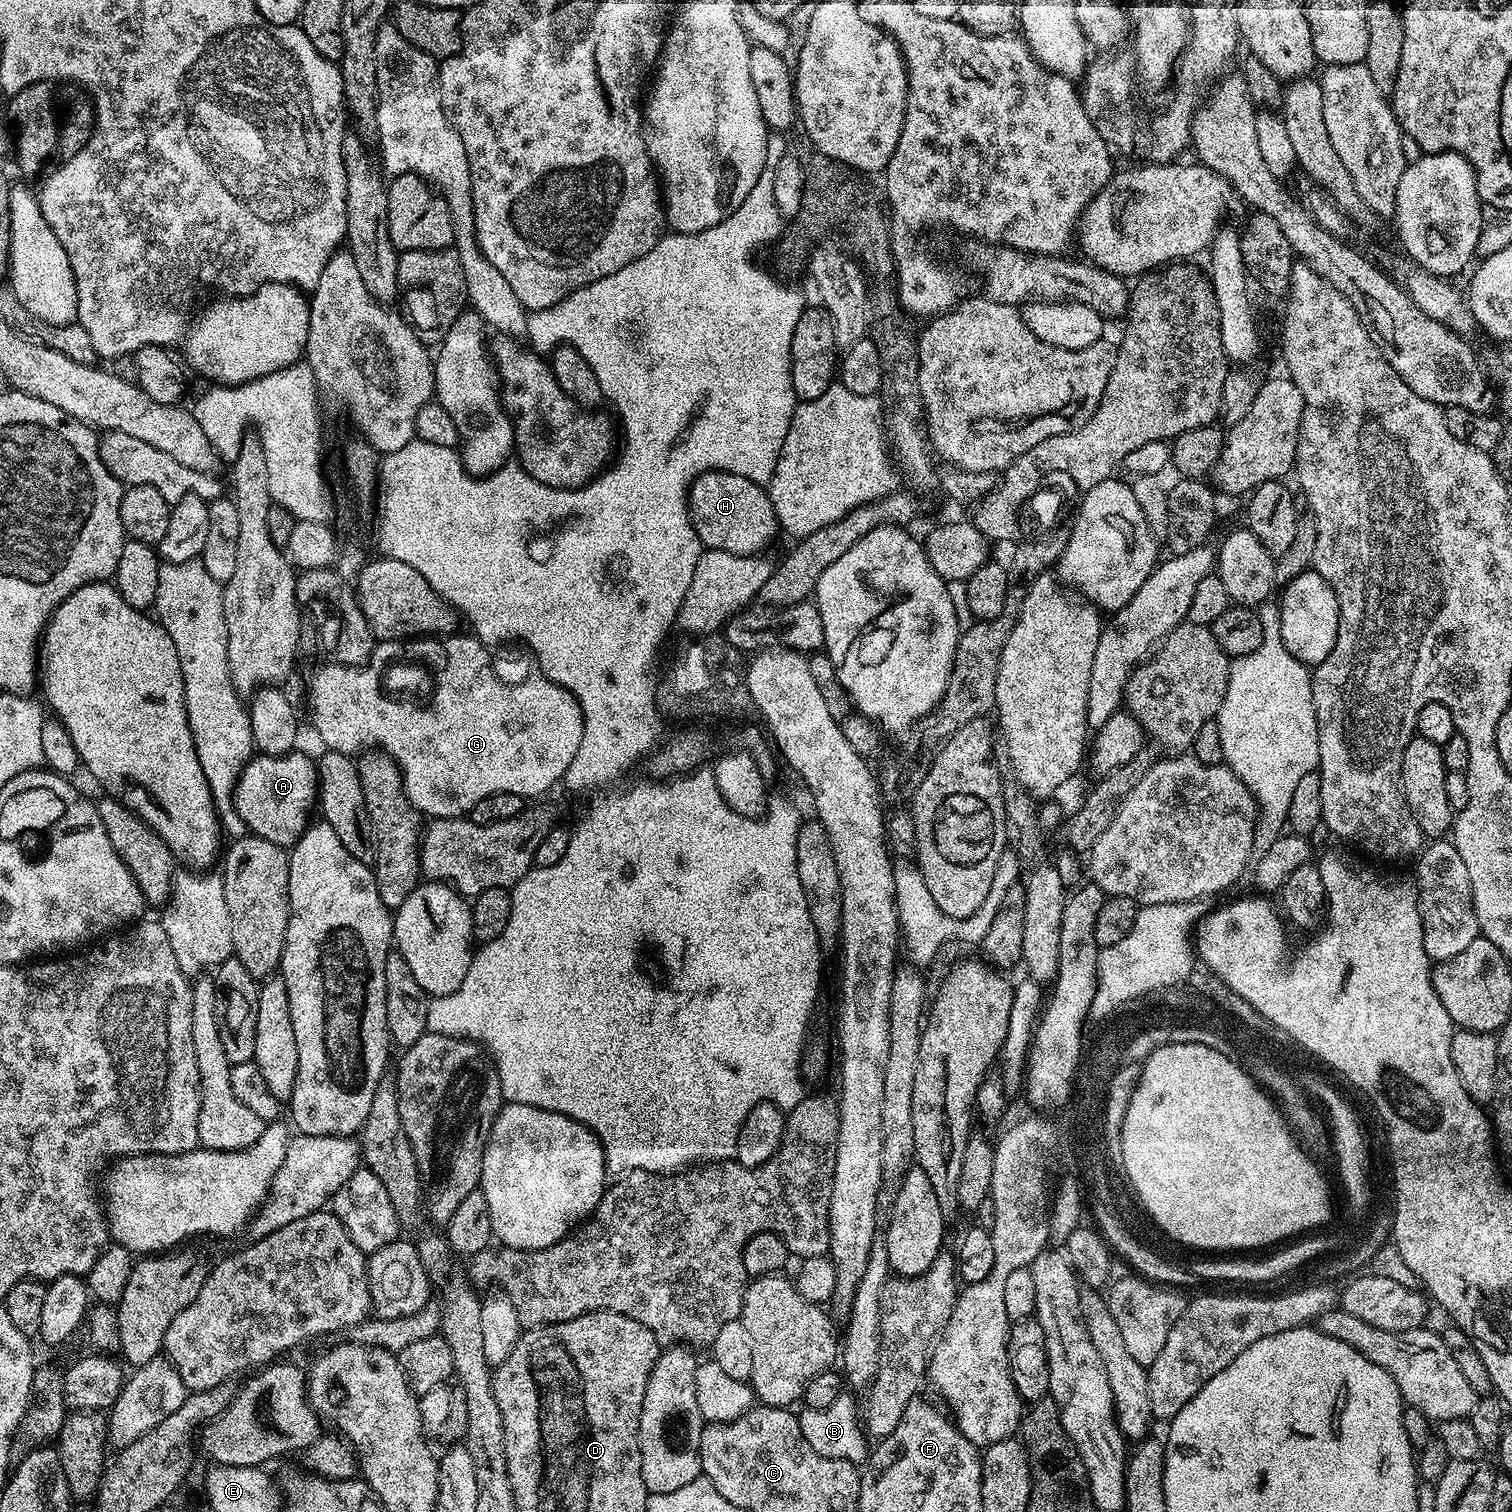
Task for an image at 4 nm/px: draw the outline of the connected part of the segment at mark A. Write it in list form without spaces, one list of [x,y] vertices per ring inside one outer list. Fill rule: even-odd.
[[[300,750],[284,756],[253,755],[240,769],[240,777],[230,803],[242,814],[245,829],[266,842],[274,842],[282,849],[291,849],[296,839],[305,832],[310,823],[308,815],[318,804],[318,768]]]

